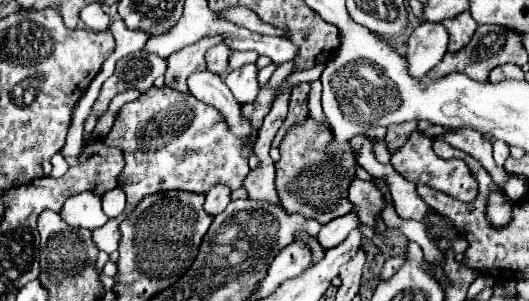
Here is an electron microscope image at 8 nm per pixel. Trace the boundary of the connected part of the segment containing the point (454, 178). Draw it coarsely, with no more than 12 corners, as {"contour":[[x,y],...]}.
{"contour":[[413,132],[393,168],[461,202],[477,198],[463,160],[443,160],[429,136]]}

